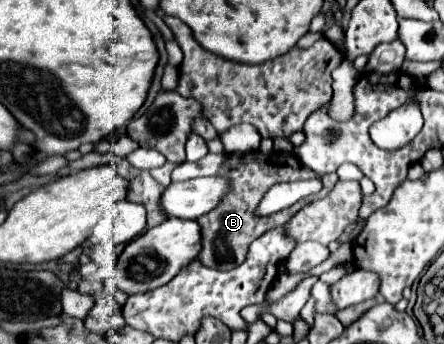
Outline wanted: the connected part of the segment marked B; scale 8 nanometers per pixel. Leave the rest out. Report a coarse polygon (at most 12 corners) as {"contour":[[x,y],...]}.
{"contour":[[226,154],[230,192],[198,218],[198,260],[232,270],[298,204],[256,218],[278,182],[316,178],[286,154]]}

